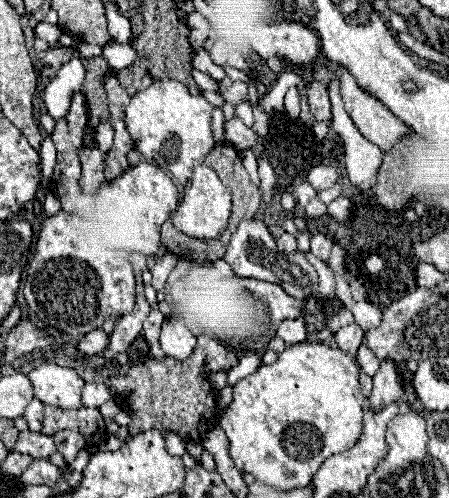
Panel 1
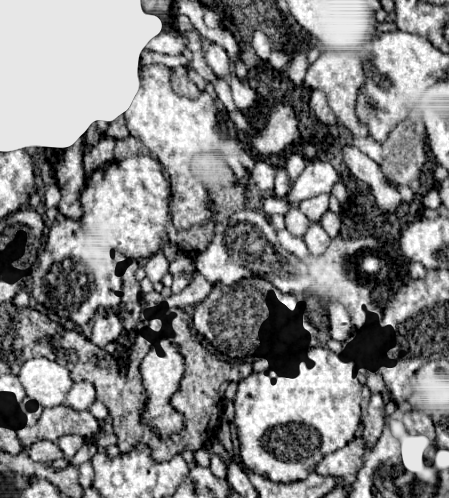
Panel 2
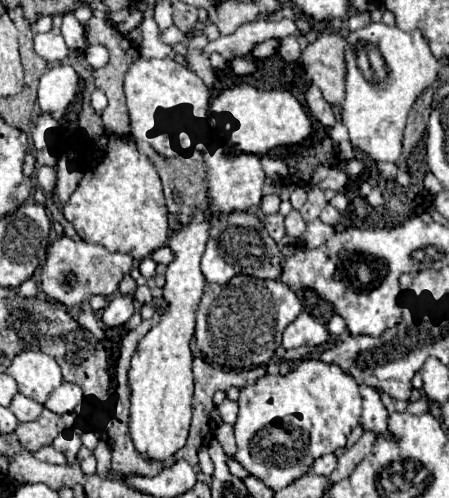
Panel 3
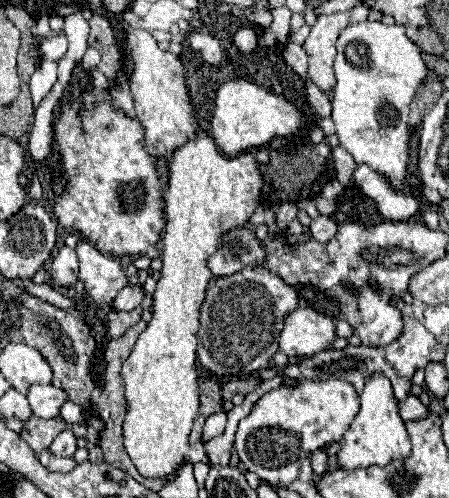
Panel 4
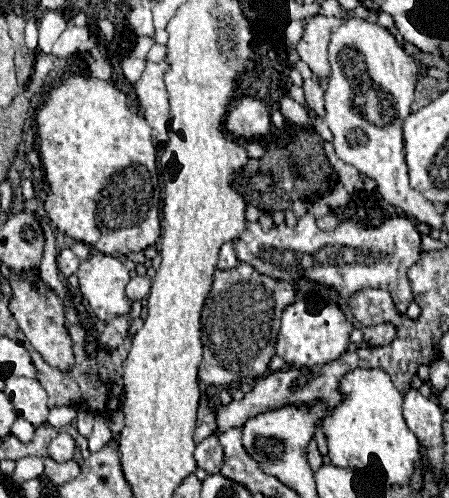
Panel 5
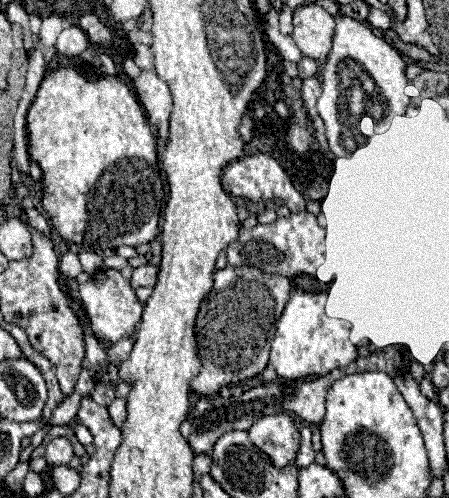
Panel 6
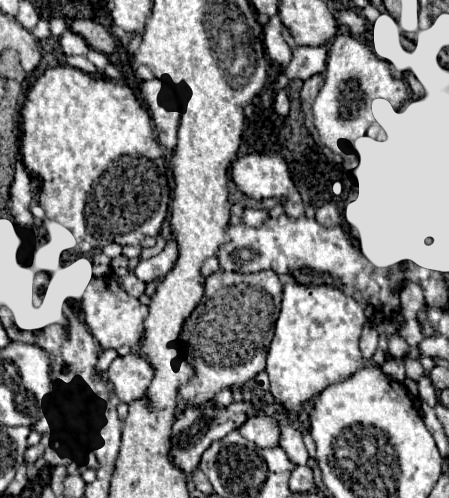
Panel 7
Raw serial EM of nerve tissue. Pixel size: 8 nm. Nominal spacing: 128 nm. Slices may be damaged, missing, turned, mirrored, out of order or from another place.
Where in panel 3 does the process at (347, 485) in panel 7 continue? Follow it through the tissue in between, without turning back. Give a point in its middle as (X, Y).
(375, 418)

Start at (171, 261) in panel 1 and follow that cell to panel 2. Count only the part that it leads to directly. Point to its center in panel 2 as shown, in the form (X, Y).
(158, 266)

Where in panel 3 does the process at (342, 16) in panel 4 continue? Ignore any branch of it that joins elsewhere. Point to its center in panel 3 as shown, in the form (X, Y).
(324, 62)

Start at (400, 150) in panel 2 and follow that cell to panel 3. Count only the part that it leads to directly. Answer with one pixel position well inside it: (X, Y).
(422, 108)

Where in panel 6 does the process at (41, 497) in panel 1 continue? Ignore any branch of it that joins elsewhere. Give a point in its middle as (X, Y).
(33, 483)

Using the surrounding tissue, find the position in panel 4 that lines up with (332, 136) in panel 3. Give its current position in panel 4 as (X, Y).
(332, 136)

